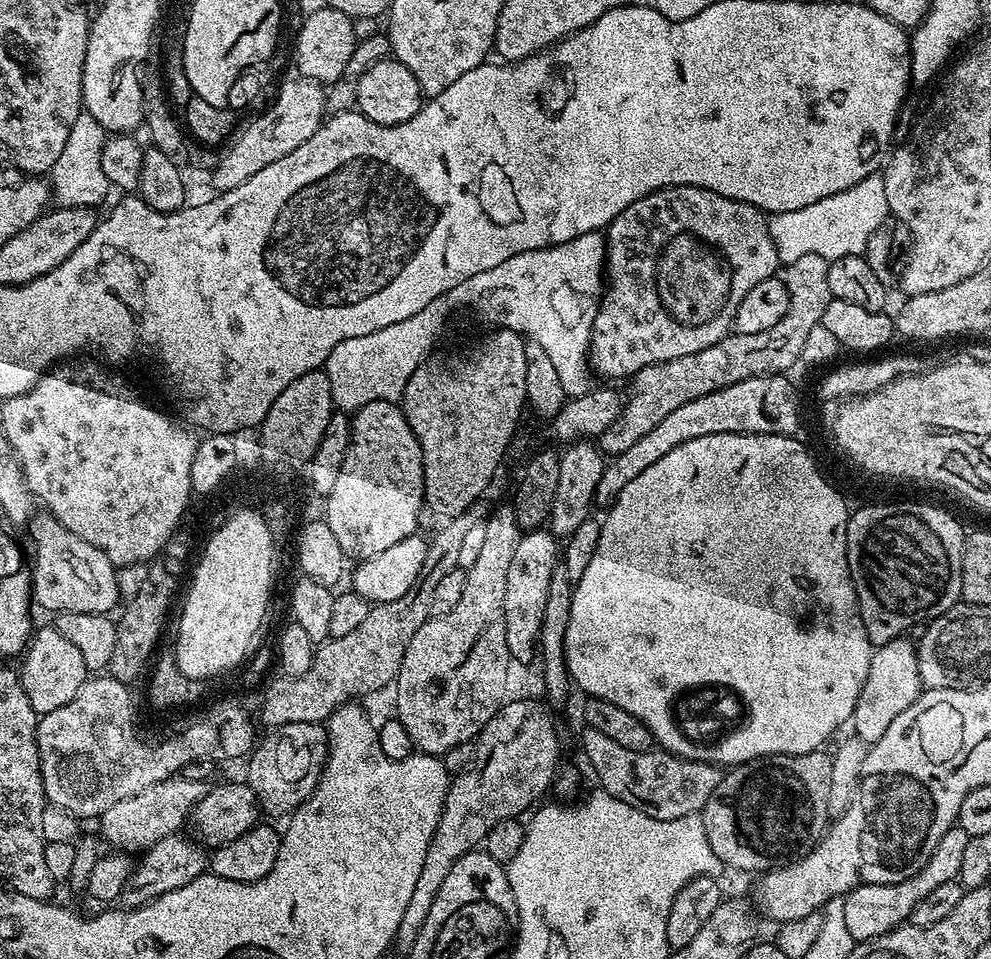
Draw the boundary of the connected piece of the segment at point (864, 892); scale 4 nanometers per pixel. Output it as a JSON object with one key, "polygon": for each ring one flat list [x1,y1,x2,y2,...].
{"polygon":[[953,826,950,830,946,830,946,834,942,834,942,842,938,842,934,854,930,854,926,866,922,866,918,874,897,884,860,884,843,897,846,930,850,930,853,941,872,940,876,936,893,932,911,917,914,906,918,906,918,902,922,902,922,898,926,898,930,890,942,886,942,882,957,879,962,870,962,857,968,838,966,830]]}

